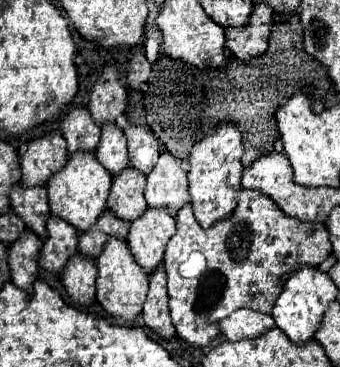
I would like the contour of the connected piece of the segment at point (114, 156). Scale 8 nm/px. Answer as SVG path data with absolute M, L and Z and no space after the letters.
M106 124L106 128L102 128L100 148L96 150L96 158L112 176L118 176L122 170L128 168L126 138L116 124Z

